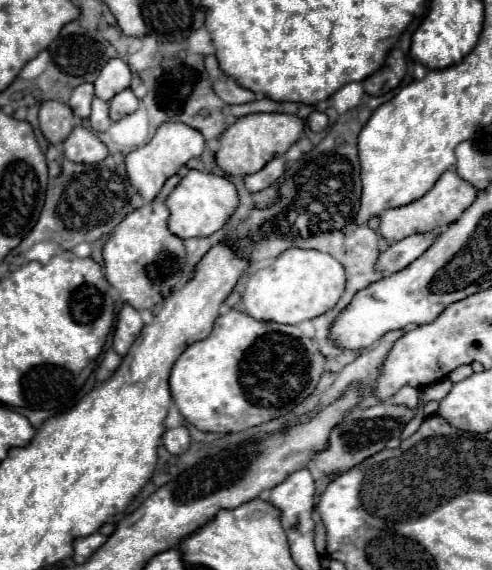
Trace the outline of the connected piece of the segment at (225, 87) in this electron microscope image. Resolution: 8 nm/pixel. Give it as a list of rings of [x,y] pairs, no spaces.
[[[214,55],[206,57],[206,71],[208,75],[214,79],[214,91],[216,95],[226,101],[228,105],[244,105],[256,99],[256,93],[252,93],[250,89],[244,89],[242,85],[238,85],[232,77],[228,77],[220,67]]]

